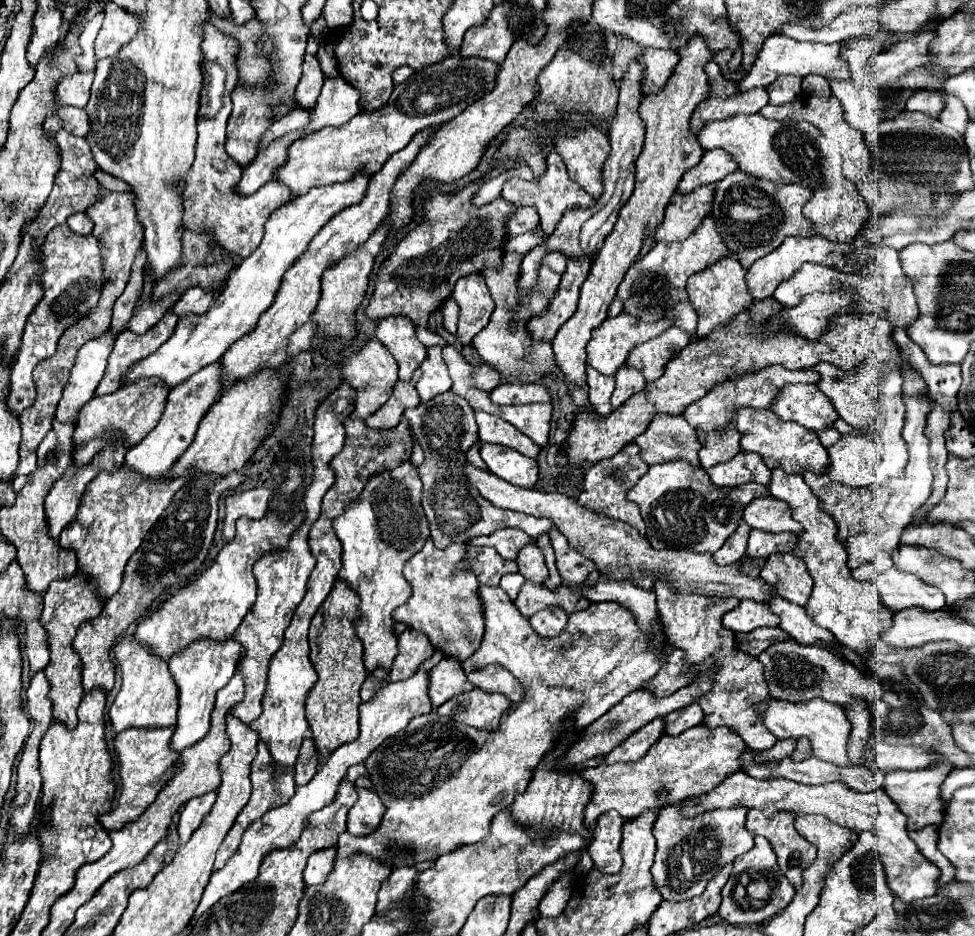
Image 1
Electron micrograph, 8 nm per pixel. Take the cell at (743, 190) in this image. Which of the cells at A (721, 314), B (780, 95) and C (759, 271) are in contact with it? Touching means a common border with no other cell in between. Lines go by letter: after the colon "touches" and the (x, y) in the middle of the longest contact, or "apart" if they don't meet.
A: touches (740, 262)
B: apart
C: touches (778, 245)

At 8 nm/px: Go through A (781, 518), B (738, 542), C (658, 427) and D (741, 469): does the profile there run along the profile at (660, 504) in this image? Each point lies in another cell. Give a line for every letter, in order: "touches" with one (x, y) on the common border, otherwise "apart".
A: touches (749, 502)
B: touches (727, 538)
C: touches (676, 458)
D: touches (734, 485)

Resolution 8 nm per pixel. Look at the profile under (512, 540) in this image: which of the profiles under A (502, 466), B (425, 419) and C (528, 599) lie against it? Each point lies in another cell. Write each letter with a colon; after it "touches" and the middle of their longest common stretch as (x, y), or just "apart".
A: apart
B: touches (501, 528)
C: apart

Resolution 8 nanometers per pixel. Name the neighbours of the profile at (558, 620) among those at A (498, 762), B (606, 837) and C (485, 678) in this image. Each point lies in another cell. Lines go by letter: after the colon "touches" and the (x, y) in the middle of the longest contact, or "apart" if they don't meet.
A: touches (553, 636)
B: apart
C: apart

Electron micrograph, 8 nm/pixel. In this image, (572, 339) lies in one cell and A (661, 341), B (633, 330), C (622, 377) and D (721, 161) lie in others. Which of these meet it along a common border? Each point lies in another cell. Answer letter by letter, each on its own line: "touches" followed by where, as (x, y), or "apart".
A: apart
B: touches (590, 339)
C: apart
D: touches (688, 169)

